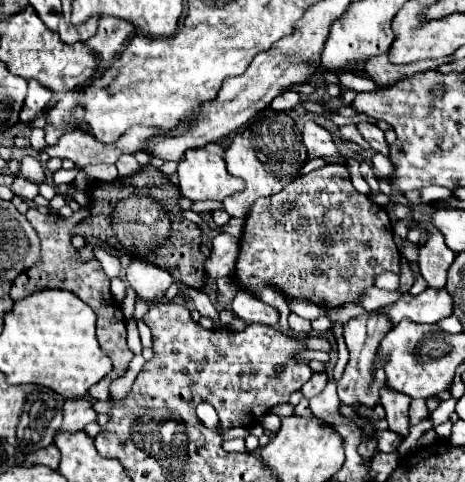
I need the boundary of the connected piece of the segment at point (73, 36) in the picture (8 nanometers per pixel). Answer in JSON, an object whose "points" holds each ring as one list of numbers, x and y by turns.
{"points":[[61,18,59,23,58,34,63,43,75,43,79,39,79,33,76,27,66,24,63,18]]}

